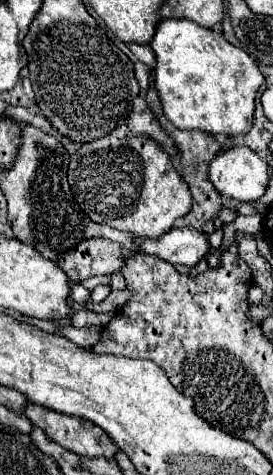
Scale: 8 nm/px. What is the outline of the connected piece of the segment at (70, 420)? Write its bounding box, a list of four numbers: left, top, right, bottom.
[26,403,118,459]

